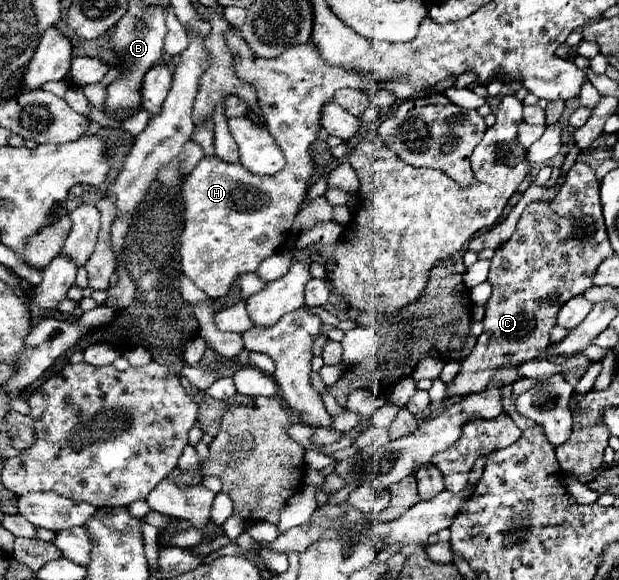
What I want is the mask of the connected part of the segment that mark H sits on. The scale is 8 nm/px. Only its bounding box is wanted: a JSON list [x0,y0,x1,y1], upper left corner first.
[179,27,381,299]

